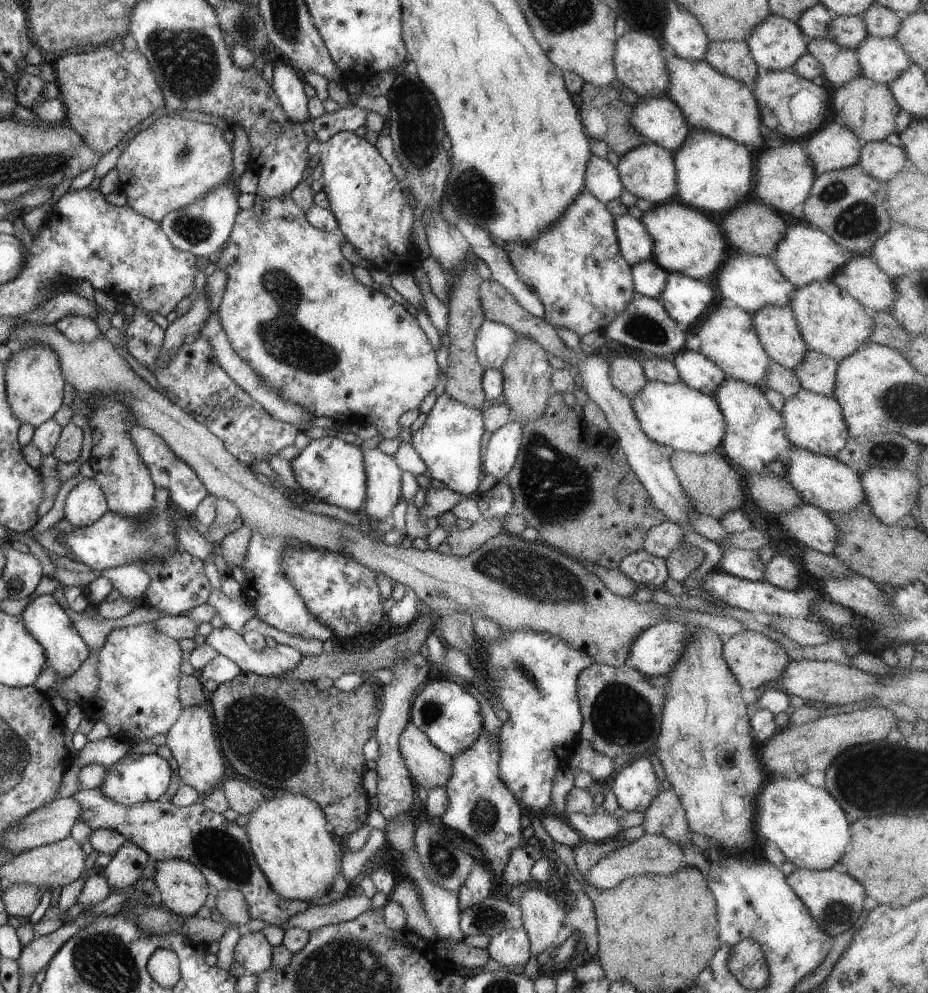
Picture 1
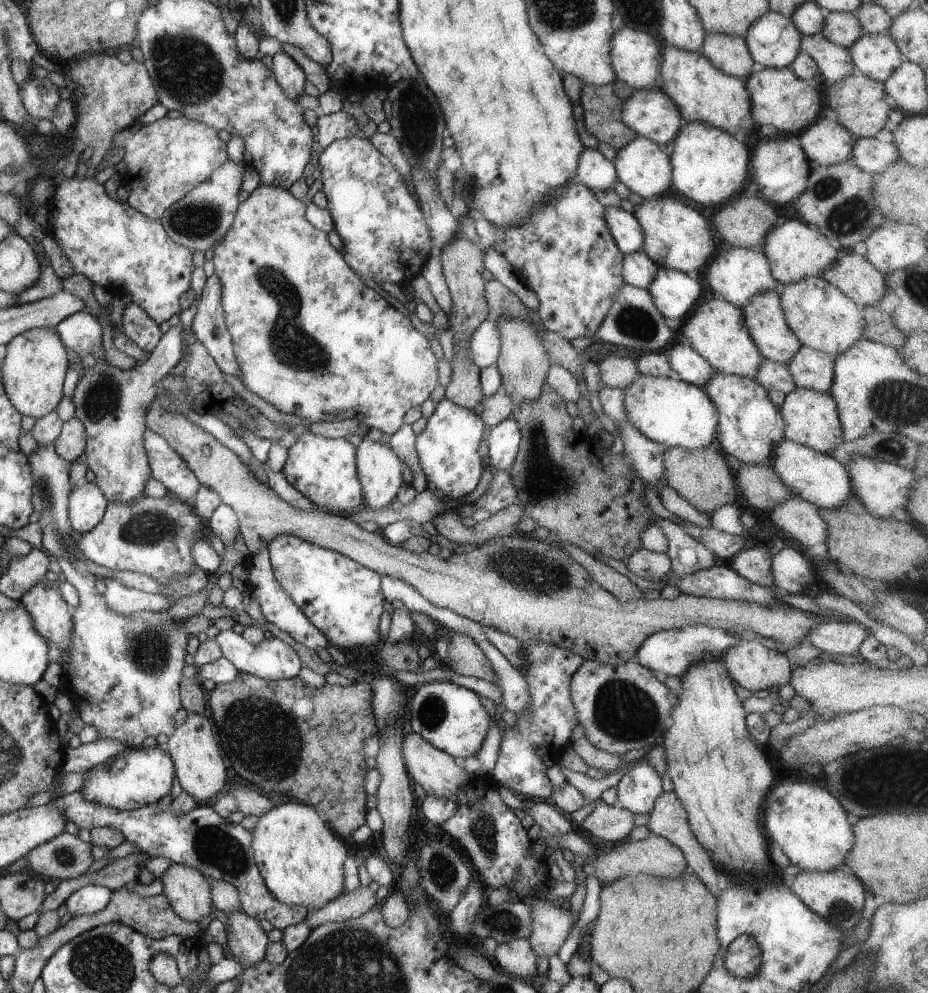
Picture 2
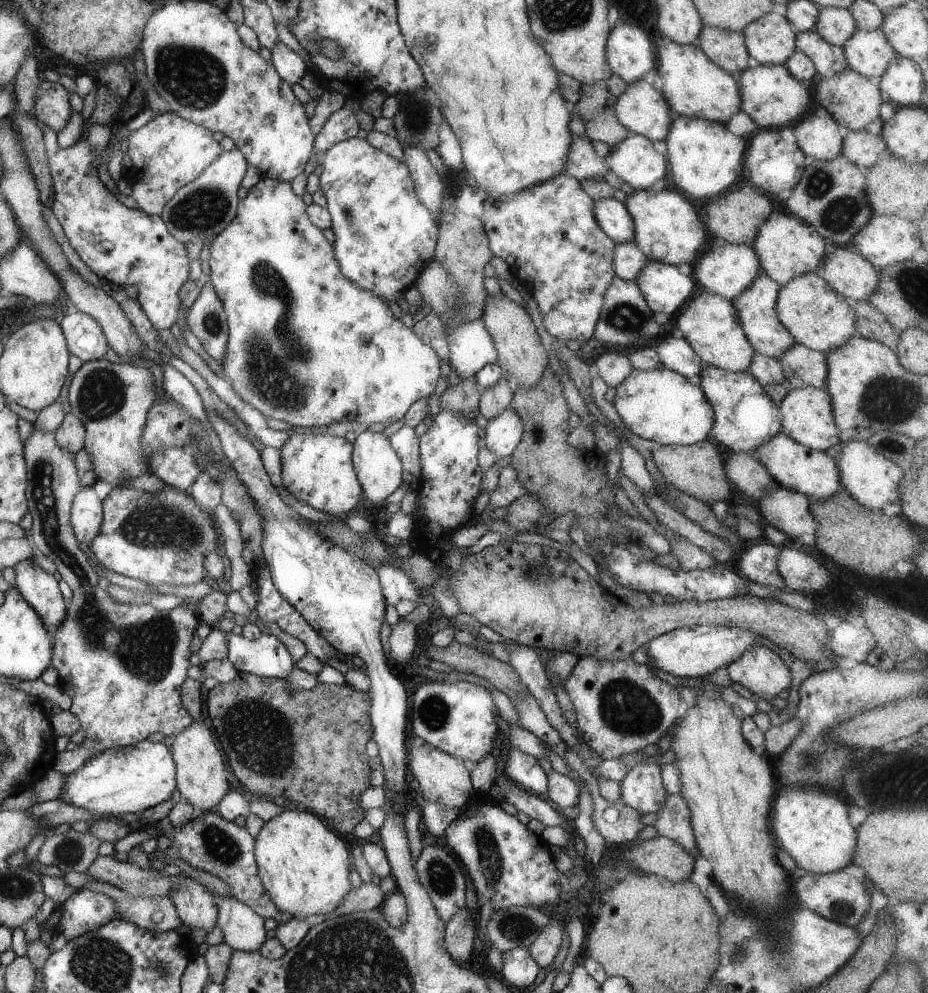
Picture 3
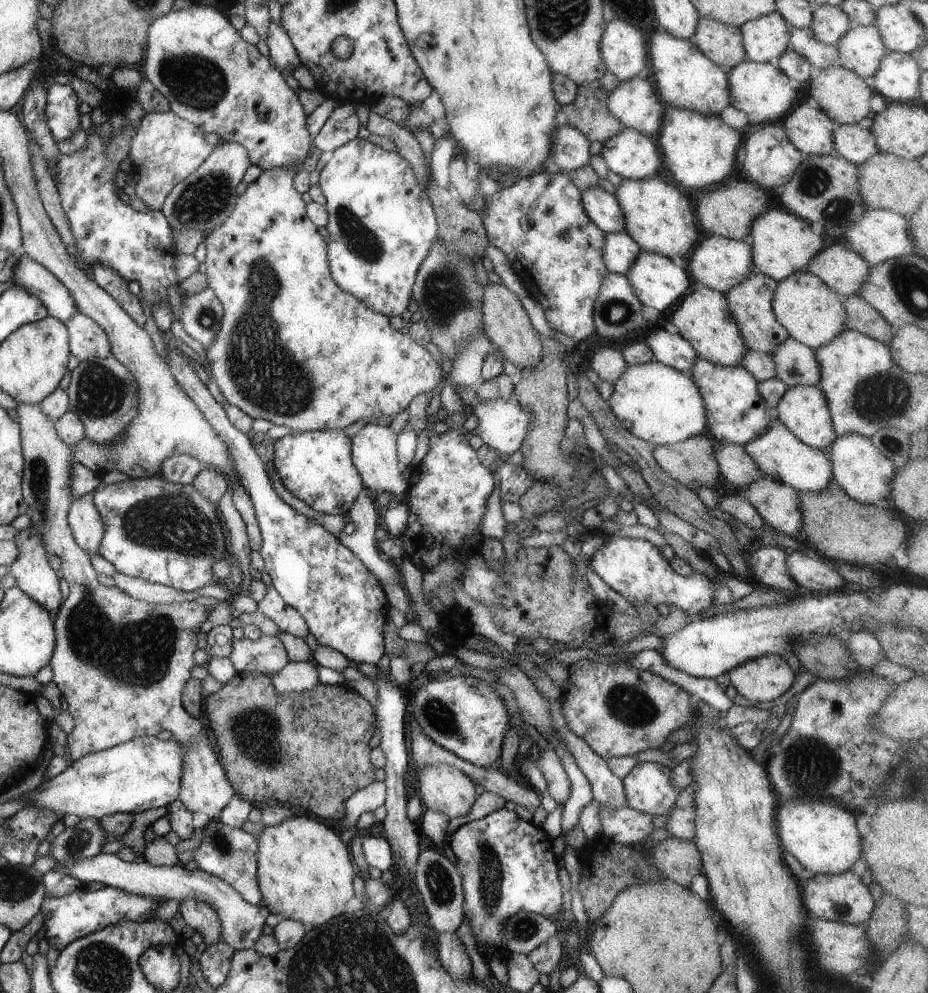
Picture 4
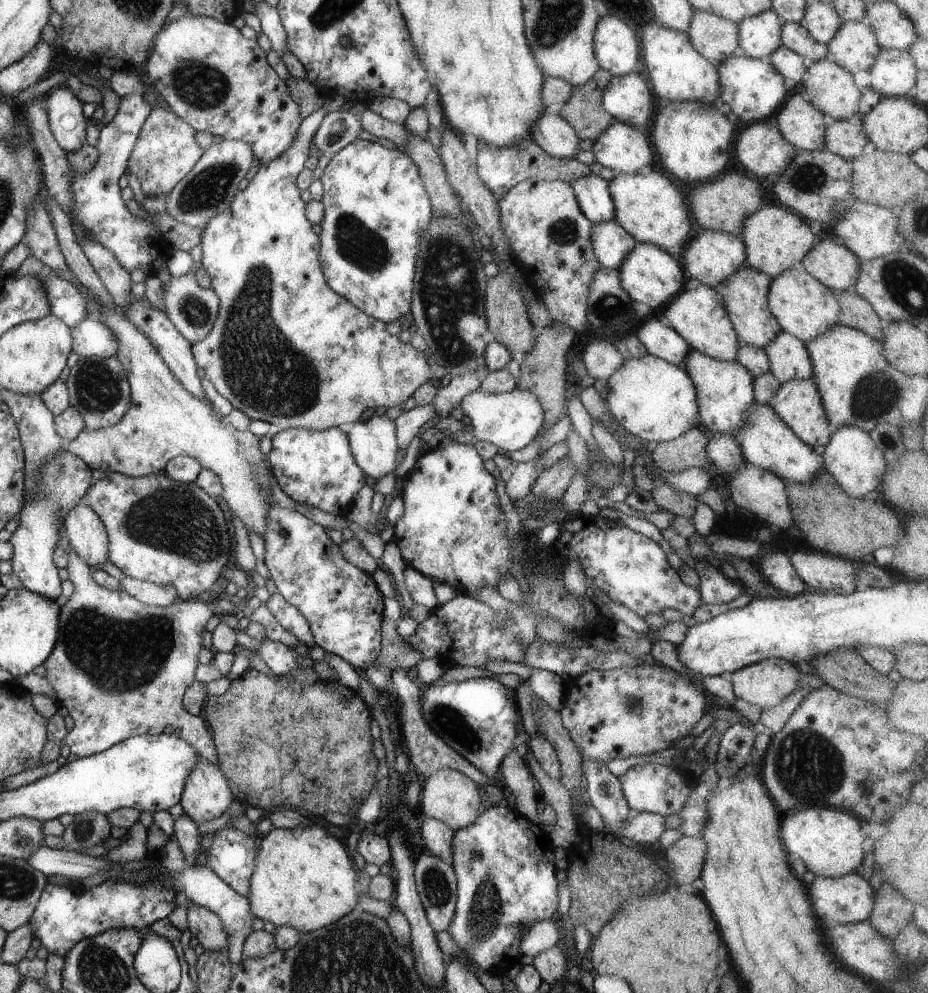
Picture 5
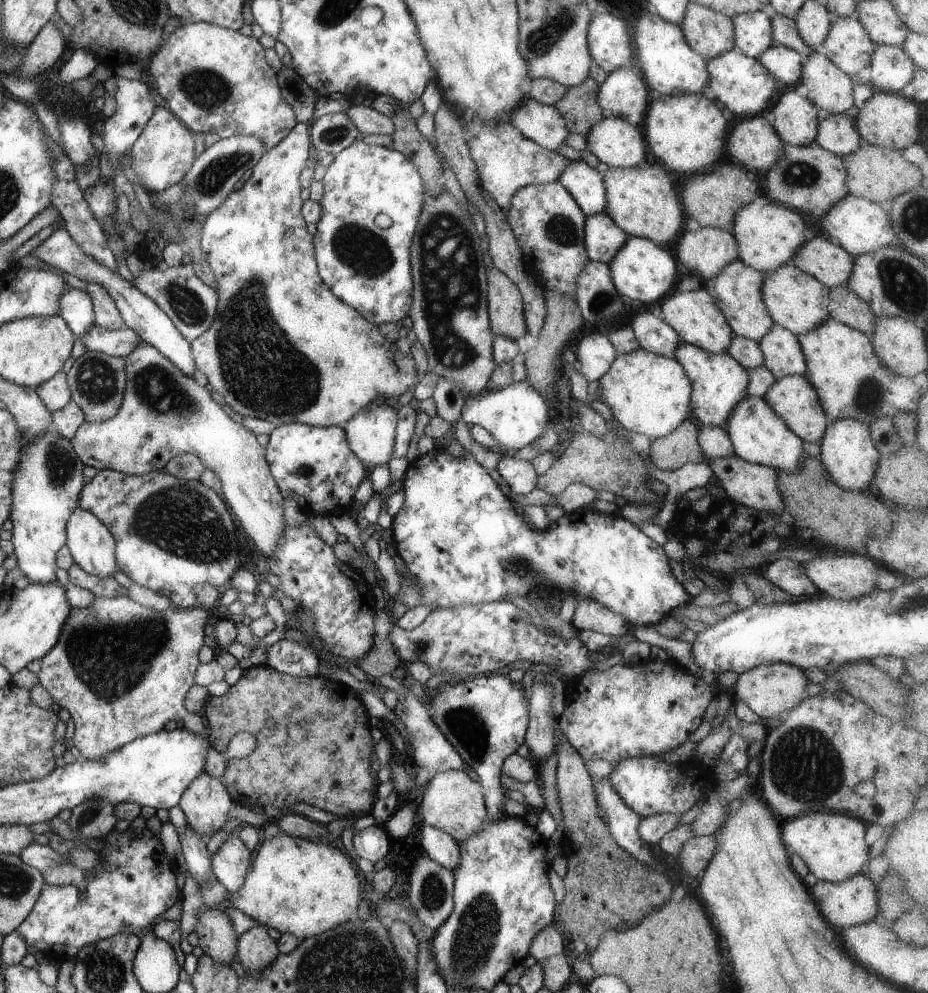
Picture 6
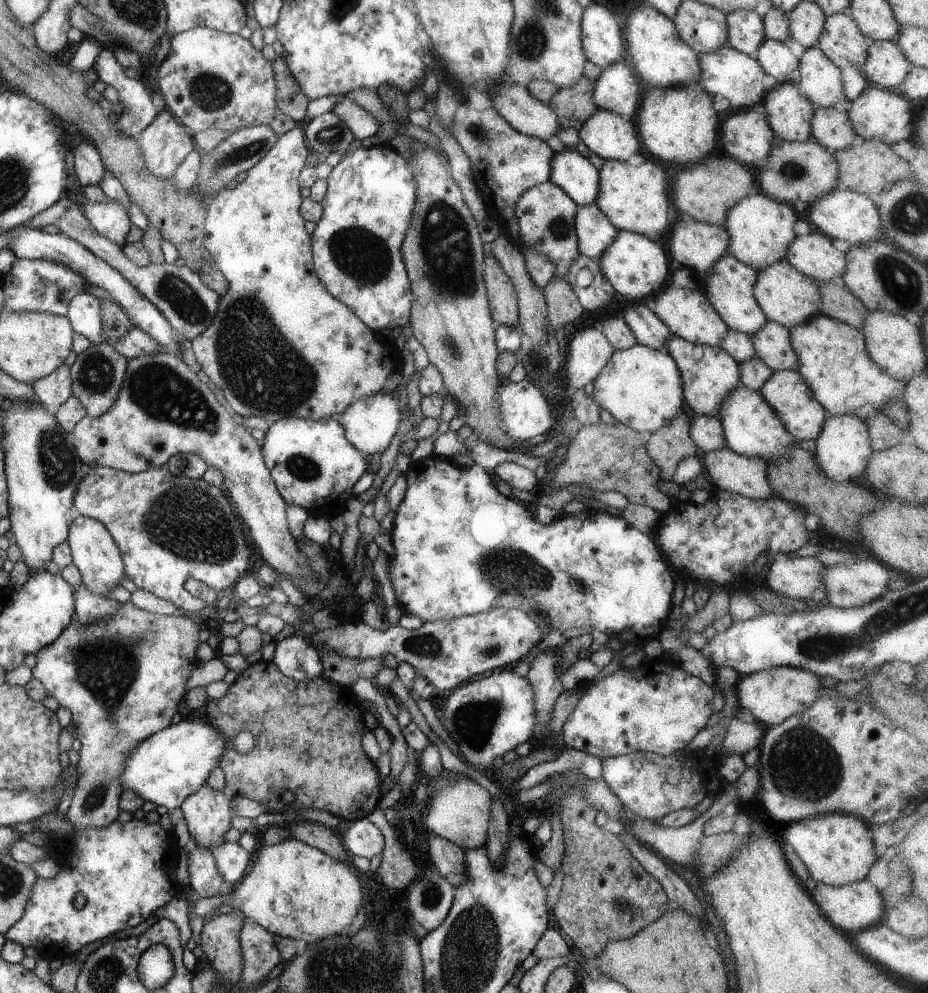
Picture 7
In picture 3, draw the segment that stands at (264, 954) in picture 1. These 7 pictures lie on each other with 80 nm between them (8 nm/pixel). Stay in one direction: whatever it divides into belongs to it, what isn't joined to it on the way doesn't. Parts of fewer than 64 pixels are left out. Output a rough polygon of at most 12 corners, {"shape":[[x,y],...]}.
{"shape":[[233,896],[215,898],[233,951],[260,952],[264,918]]}

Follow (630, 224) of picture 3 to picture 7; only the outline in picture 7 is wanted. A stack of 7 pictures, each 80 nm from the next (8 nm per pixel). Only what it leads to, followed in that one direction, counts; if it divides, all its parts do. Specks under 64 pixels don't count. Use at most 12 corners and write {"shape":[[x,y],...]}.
{"shape":[[576,148],[555,152],[549,180],[595,204],[599,170]]}

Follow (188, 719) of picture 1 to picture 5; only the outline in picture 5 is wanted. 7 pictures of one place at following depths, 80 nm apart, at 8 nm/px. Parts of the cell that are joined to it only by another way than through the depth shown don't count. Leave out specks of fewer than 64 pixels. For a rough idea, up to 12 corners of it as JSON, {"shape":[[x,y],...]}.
{"shape":[[199,756],[180,806],[194,822],[233,802],[224,773]]}

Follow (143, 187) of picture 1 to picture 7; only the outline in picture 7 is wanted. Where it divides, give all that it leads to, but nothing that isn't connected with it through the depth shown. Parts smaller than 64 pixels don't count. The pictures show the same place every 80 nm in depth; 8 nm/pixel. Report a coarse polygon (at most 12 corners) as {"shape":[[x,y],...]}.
{"shape":[[167,109],[136,136],[152,174],[173,178],[197,149]]}

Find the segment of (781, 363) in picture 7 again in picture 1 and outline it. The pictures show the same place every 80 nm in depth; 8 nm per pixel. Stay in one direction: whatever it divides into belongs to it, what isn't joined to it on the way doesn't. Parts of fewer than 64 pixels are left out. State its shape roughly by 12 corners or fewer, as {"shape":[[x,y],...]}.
{"shape":[[810,350],[793,372],[802,389],[830,398],[835,359]]}

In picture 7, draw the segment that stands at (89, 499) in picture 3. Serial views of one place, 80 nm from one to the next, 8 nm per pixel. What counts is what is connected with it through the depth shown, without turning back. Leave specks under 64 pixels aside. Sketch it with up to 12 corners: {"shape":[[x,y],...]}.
{"shape":[[79,515],[67,543],[80,586],[108,598],[126,577],[104,523]]}

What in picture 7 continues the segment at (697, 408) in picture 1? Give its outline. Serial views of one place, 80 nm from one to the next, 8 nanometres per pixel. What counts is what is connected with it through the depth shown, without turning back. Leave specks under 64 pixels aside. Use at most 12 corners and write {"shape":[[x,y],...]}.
{"shape":[[618,349],[593,399],[649,435],[682,410],[681,374],[662,349]]}

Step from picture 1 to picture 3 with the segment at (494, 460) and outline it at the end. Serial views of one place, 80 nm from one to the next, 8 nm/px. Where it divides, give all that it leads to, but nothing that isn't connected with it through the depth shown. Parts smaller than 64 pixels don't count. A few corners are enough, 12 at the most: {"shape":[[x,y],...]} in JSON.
{"shape":[[511,409],[488,420],[484,444],[501,460],[522,441],[520,416]]}

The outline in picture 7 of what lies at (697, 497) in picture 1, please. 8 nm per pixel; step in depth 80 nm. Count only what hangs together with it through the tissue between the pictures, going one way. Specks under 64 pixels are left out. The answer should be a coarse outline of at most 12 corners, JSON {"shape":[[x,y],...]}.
{"shape":[[689,411],[646,436],[647,454],[670,480],[684,457],[699,456]]}

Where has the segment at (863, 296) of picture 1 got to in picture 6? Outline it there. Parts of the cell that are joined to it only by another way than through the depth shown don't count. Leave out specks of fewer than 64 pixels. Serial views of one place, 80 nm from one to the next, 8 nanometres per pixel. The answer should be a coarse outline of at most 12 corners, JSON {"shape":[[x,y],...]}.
{"shape":[[814,235],[791,262],[829,288],[846,284],[853,256]]}

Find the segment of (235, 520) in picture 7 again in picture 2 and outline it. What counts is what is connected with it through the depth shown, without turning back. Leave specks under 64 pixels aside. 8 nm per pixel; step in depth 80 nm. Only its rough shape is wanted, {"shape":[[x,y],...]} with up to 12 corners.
{"shape":[[167,493],[112,502],[77,547],[92,566],[188,576],[207,529]]}

